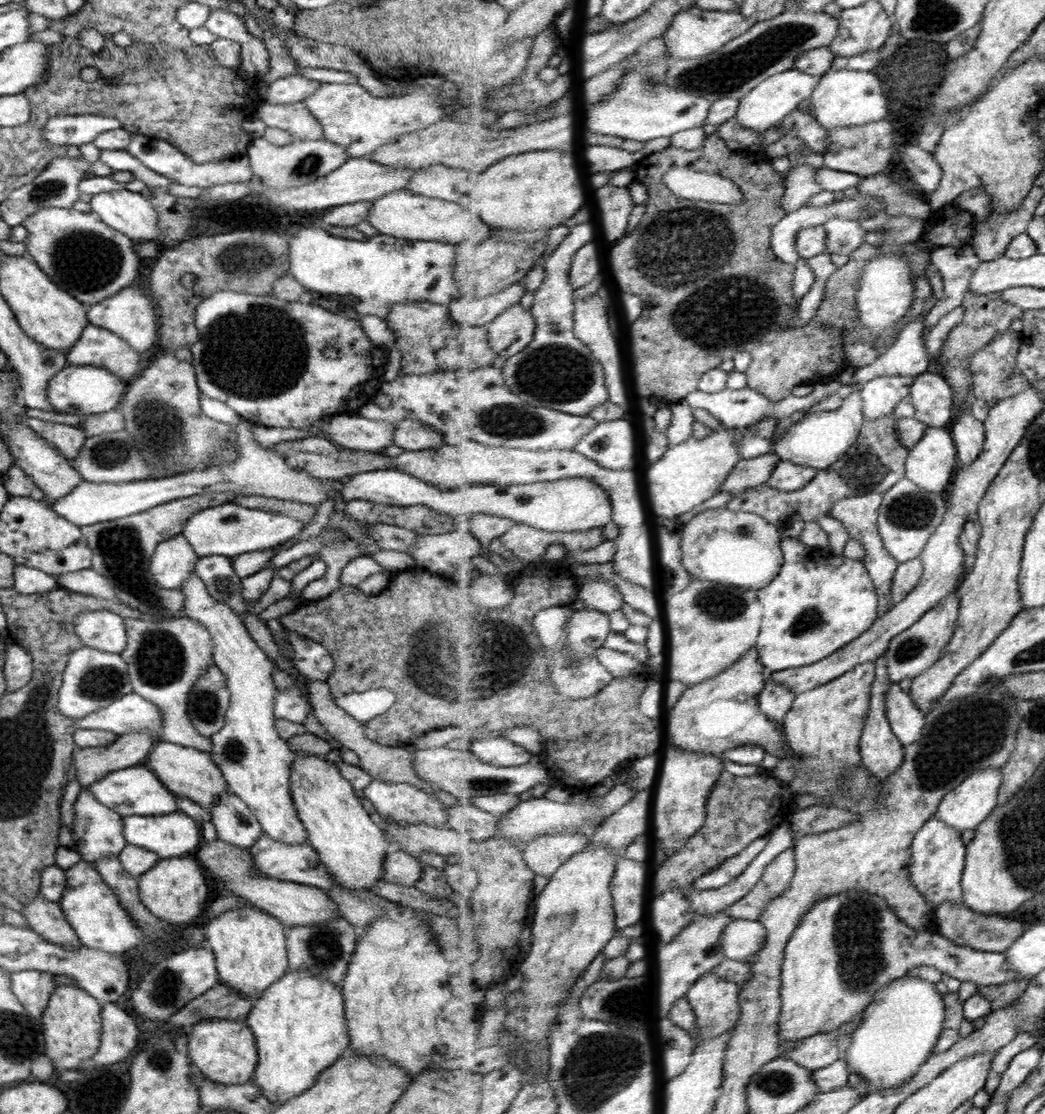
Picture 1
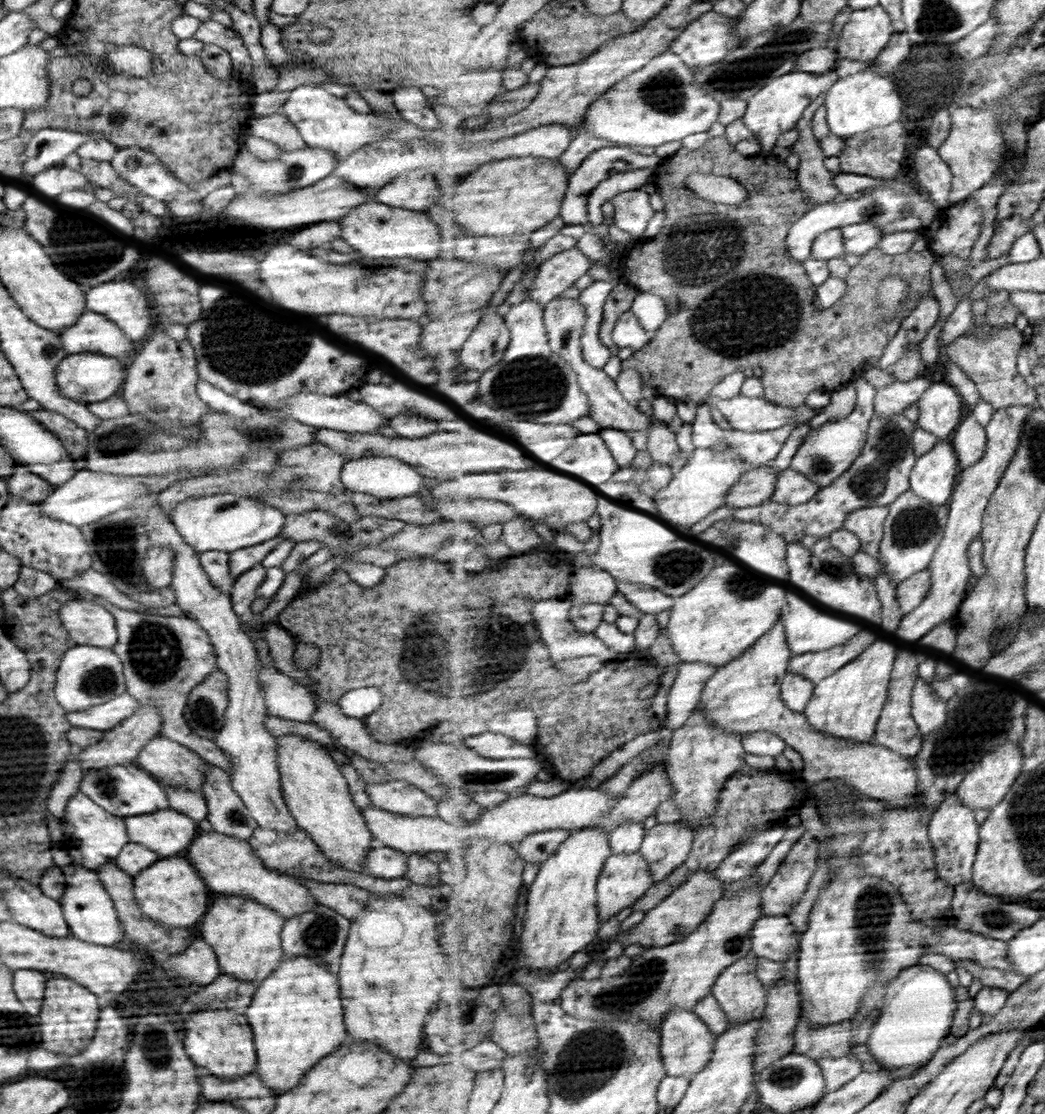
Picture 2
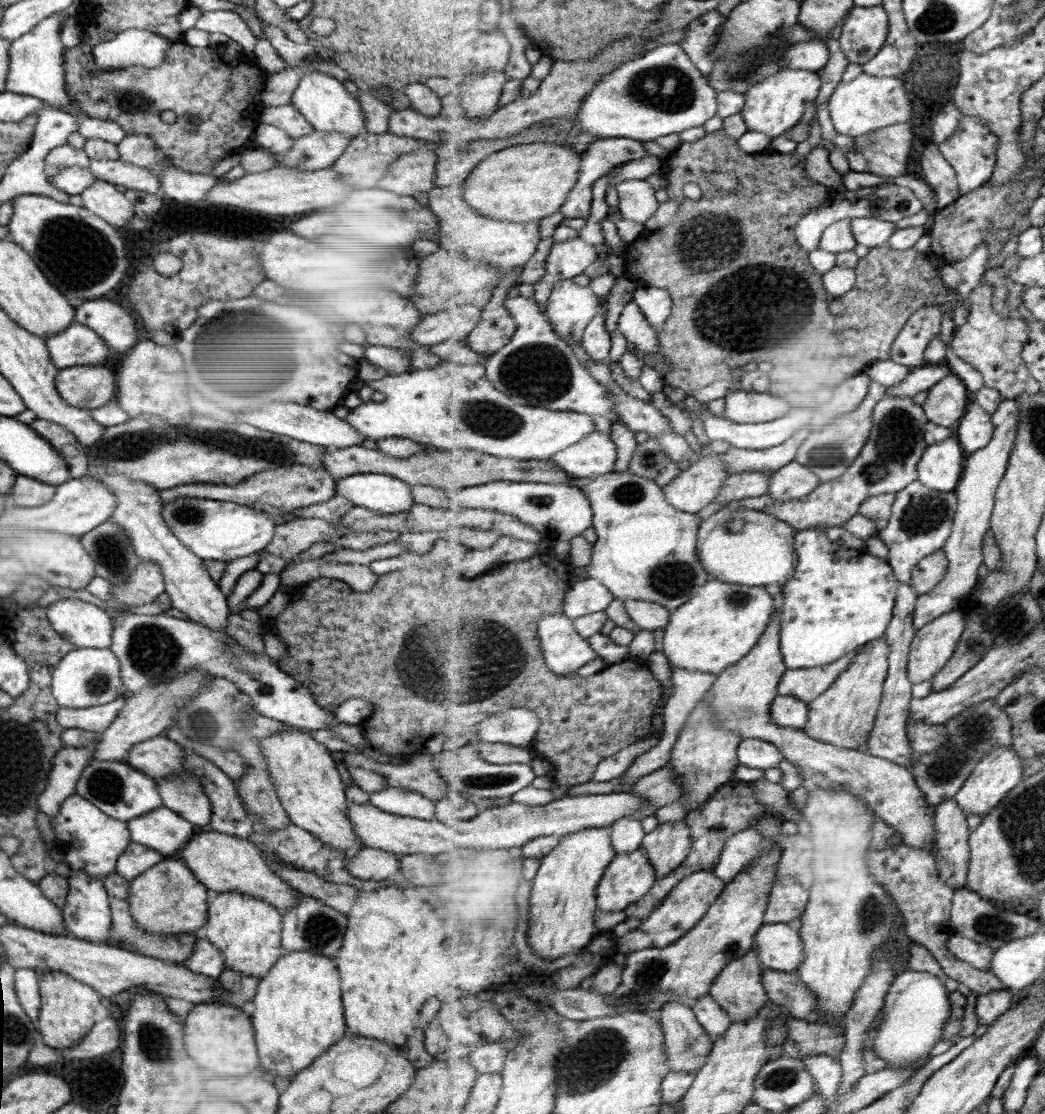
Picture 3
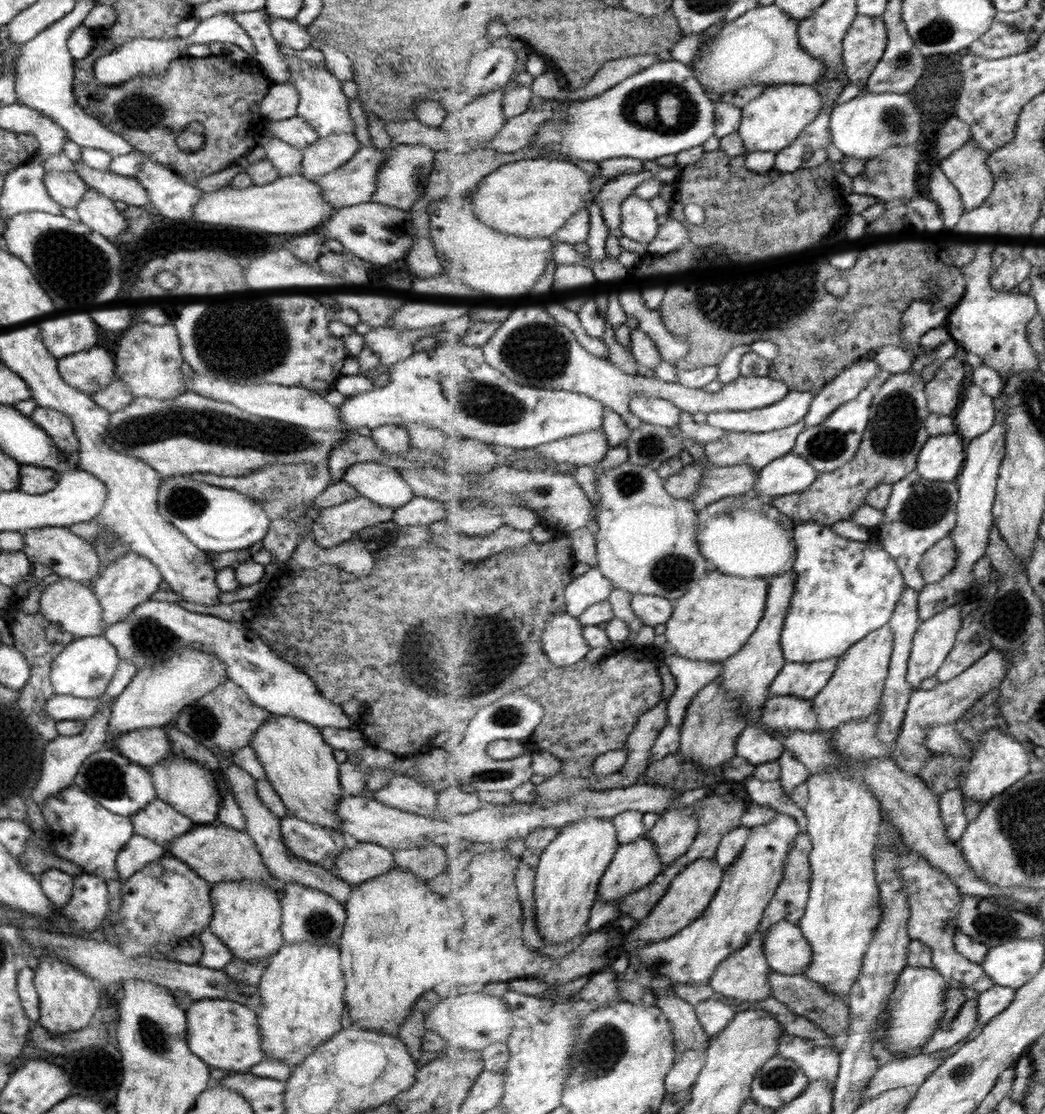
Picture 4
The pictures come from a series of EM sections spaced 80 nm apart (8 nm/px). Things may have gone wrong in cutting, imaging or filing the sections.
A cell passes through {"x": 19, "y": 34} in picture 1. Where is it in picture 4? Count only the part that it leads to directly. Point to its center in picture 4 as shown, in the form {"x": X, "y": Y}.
{"x": 49, "y": 9}

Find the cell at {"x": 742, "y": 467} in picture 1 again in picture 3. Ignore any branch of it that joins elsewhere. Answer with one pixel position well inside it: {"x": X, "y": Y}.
{"x": 746, "y": 485}

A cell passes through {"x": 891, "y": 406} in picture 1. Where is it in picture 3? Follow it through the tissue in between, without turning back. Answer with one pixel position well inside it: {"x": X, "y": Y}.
{"x": 923, "y": 379}

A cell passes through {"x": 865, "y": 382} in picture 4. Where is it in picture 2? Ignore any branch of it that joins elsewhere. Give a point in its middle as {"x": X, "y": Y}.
{"x": 843, "y": 402}

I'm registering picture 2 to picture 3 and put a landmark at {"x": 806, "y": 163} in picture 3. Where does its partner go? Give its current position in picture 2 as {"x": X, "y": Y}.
{"x": 804, "y": 167}

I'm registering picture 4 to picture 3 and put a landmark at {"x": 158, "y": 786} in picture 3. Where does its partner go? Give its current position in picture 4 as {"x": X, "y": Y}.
{"x": 158, "y": 780}

